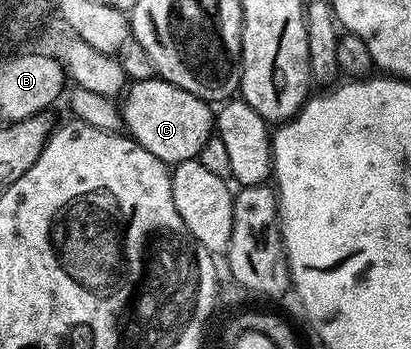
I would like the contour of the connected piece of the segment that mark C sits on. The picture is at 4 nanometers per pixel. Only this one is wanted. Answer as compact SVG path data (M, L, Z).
M156 75L144 81L131 81L121 97L123 129L149 155L157 155L169 167L198 158L201 147L213 136L216 110L197 95Z

